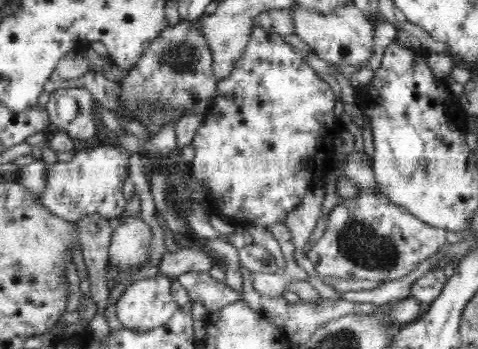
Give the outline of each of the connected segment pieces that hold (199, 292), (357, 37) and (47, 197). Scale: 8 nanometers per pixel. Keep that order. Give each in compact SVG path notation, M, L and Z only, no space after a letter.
M185 272L176 279L188 291L193 303L202 303L211 312L241 300L241 291L230 289L224 281L219 282L208 272Z
M353 2L338 6L328 14L294 5L292 21L295 25L295 34L300 36L307 43L311 52L322 60L333 65L369 65L369 59L375 48L375 28L372 27L371 20Z
M101 143L84 152L76 151L69 162L56 161L51 165L47 164L48 178L39 200L52 214L70 222L96 213L112 221L124 213L128 203L122 190L124 178L128 178L130 174L130 156L130 152L124 148Z

